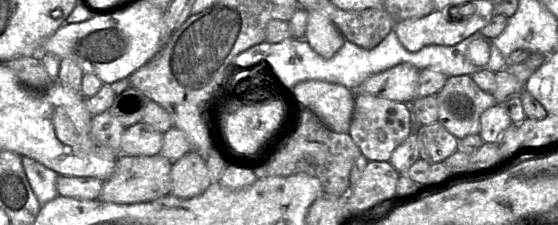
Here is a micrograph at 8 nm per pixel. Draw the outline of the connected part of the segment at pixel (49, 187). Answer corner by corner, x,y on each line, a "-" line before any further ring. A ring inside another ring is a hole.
22,156
22,165
30,186
41,205
58,196
56,181
58,174
38,161

